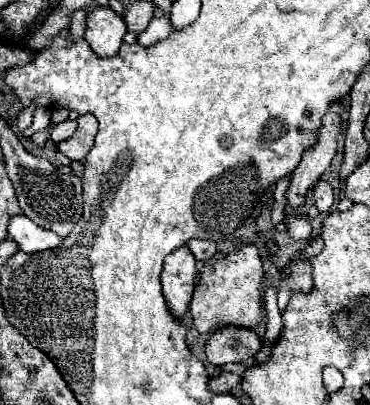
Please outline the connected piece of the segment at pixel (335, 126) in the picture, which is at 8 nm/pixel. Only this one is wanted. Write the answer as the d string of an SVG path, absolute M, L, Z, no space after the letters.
M332 102L328 112L322 116L322 126L316 132L316 144L312 144L298 164L298 168L292 174L290 188L286 192L286 200L290 208L296 208L304 204L304 196L310 186L314 186L320 176L330 168L330 162L336 154L336 140L342 132L344 120L342 114L346 112L344 102Z

